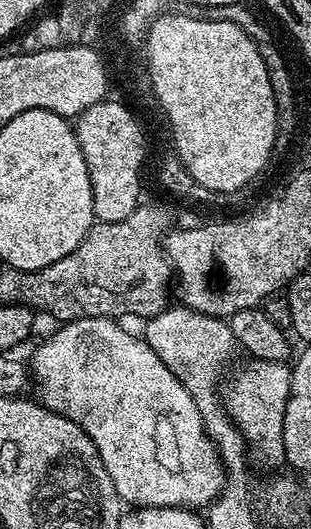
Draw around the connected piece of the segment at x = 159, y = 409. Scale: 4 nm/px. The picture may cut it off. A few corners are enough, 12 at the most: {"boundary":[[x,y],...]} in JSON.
{"boundary":[[69,320],[30,359],[133,509],[207,509],[224,461],[137,333]]}

